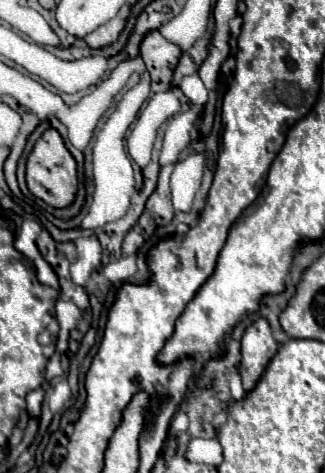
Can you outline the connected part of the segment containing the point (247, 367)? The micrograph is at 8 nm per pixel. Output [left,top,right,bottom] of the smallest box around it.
[240,318,278,392]

